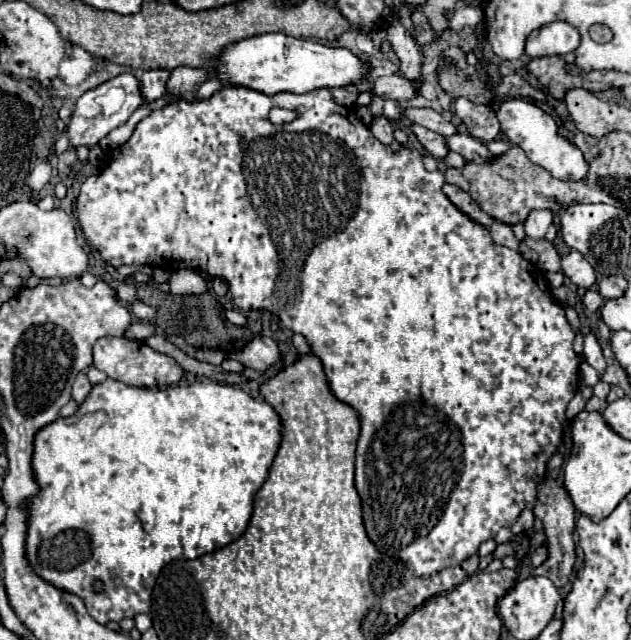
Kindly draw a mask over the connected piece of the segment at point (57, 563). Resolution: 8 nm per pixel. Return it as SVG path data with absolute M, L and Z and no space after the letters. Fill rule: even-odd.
M106 379L100 385L94 385L86 401L78 407L76 415L66 419L56 419L54 423L46 425L36 433L34 439L34 475L40 485L40 493L36 499L28 503L28 559L34 571L46 579L48 583L76 593L84 603L88 613L98 623L108 621L120 621L124 617L134 617L136 613L148 613L152 605L152 589L156 583L156 577L160 575L162 567L168 561L174 559L198 559L204 553L212 553L220 547L226 547L228 543L236 541L248 527L248 519L252 515L252 499L256 491L262 487L264 479L268 477L268 469L276 457L276 451L280 447L282 439L282 427L280 427L280 415L276 415L274 407L266 403L264 399L254 399L248 393L244 393L240 387L234 385L222 385L214 381L206 383L194 383L194 385L176 385L176 387L164 387L164 389L140 389L140 387L128 387L120 381ZM94 583L102 583L102 591L96 593Z

